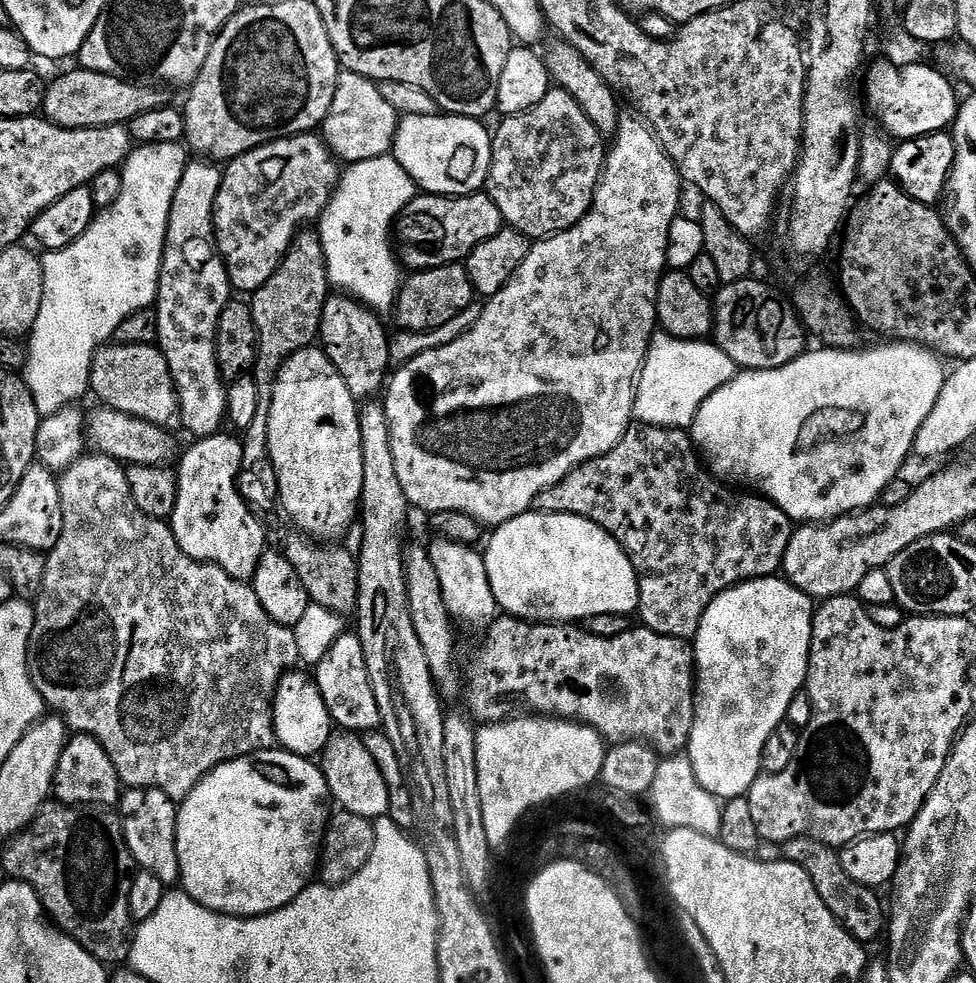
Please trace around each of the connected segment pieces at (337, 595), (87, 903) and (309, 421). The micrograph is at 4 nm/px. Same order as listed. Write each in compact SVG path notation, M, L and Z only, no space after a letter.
M295 534L282 548L284 557L298 570L302 586L306 586L311 603L326 606L334 612L352 614L356 611L356 599L360 593L360 566L355 555L352 556L336 542L313 542L303 535Z
M49 802L40 809L28 827L5 844L8 844L4 848L4 868L9 872L7 875L24 881L36 891L45 912L60 931L75 938L93 958L105 966L120 966L129 959L130 933L134 921L130 914L128 895L134 875L134 861L126 846L120 817L111 807Z
M309 346L298 350L293 356L289 356L276 375L276 384L272 388L272 405L270 406L270 418L268 419L268 457L272 459L272 465L278 478L278 504L284 507L284 512L297 524L301 533L312 538L340 538L344 531L352 524L352 519L357 519L360 495L362 494L362 430L360 429L360 408L357 400L352 397L346 382L338 374L334 362L324 353L323 347Z

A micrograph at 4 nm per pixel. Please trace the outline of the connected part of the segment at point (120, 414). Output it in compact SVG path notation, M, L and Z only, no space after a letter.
M107 406L96 407L100 408L94 409L92 413L89 411L84 418L84 438L87 447L93 453L119 460L125 466L130 464L168 466L177 459L176 440L168 433L169 429L165 425L146 422L142 418Z

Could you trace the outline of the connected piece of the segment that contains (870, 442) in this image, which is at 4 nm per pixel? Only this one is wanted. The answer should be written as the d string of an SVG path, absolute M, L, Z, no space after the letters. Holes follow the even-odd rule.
M880 342L877 348L862 348L859 350L837 350L824 346L819 349L821 352L805 351L803 356L799 356L794 362L790 362L781 368L737 371L736 377L730 382L726 382L726 386L714 390L714 394L710 394L710 398L706 398L706 402L702 402L702 406L698 410L690 429L692 443L697 453L702 457L708 471L725 485L739 486L741 489L751 490L763 499L772 501L794 522L831 522L838 516L855 514L865 508L873 507L879 501L882 490L886 490L888 483L901 475L900 467L907 462L908 456L913 455L912 443L922 426L922 422L926 422L930 410L934 410L934 402L938 402L940 386L946 372L945 369L940 369L941 357L937 356L931 348L921 348L919 344ZM854 392L872 392L872 394L864 394L864 398L868 398L868 400L862 402L862 404L872 404L872 428L868 432L872 436L864 438L864 442L862 442L860 434L866 434L866 432L858 432L852 438L832 442L832 404L834 406L838 406L838 404L858 404L856 402L858 396L854 396Z

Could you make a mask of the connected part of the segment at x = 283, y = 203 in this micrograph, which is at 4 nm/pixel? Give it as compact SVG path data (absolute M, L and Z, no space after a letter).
M302 132L298 136L282 136L268 143L258 146L254 150L250 150L246 154L242 154L236 160L227 161L226 167L223 169L224 177L220 183L220 189L216 195L216 205L214 206L214 218L212 219L212 227L216 230L216 247L220 250L220 256L224 260L224 265L228 271L228 280L237 293L245 292L251 294L257 292L265 282L273 276L278 270L278 266L284 261L284 255L288 252L292 240L297 232L301 231L311 222L319 221L323 216L325 208L328 207L329 200L332 199L332 193L337 184L340 182L342 175L341 165L338 163L337 157L332 155L332 151L328 149L328 145L324 143L319 135L312 132Z

